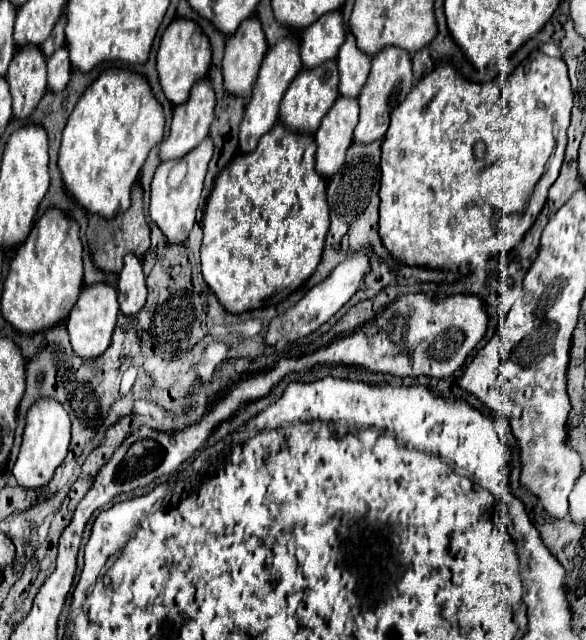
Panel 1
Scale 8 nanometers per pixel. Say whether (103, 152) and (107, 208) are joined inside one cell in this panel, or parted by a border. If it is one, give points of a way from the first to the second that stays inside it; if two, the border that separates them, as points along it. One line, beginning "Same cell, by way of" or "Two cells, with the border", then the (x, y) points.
Same cell, by way of (93, 176)

